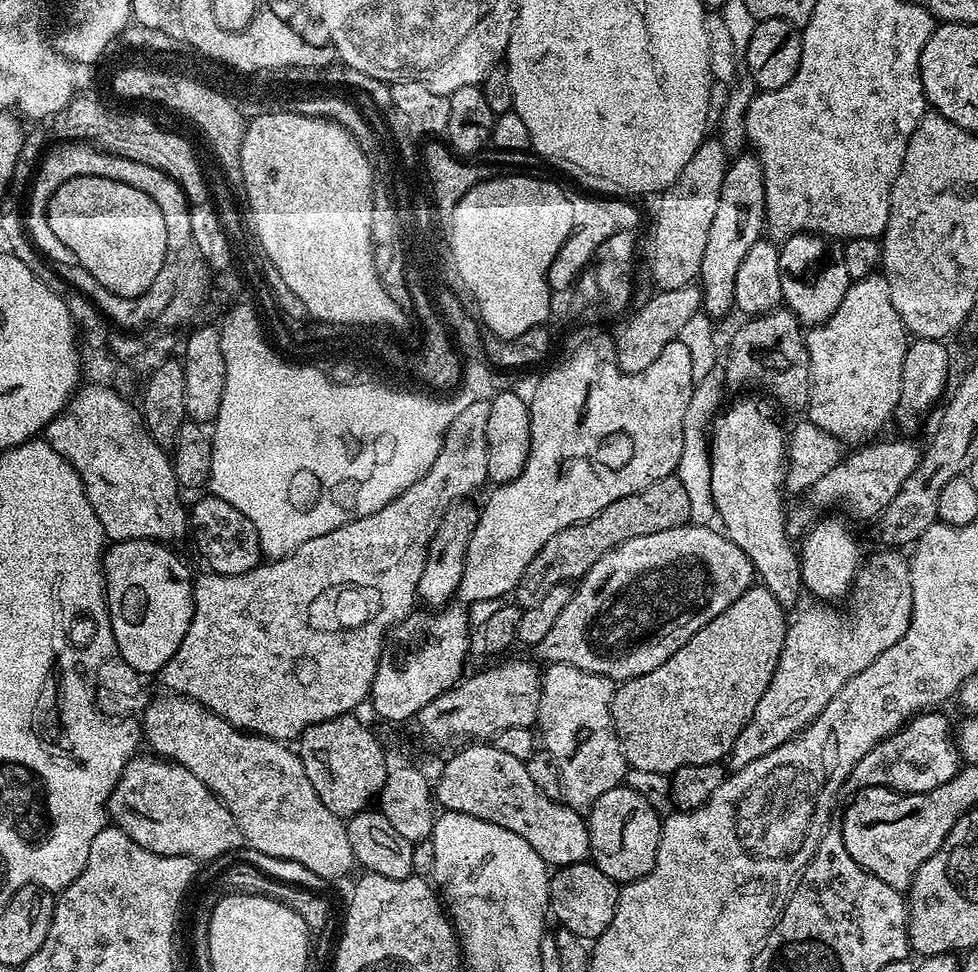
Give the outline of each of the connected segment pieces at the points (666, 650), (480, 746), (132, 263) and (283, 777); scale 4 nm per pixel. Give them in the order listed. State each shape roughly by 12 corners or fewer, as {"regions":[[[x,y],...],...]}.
{"regions":[[[689,522],[607,551],[541,663],[623,682],[666,662],[755,581]],[[472,742],[435,781],[441,809],[514,830],[550,866],[589,859],[585,817],[527,763]],[[72,178],[48,204],[54,235],[106,290],[140,296],[166,258],[153,200]],[[188,696],[145,703],[143,739],[227,806],[247,847],[326,882],[348,825],[299,751]]]}

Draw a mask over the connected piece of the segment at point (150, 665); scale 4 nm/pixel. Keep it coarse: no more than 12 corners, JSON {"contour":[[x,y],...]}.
{"contour":[[154,540],[104,554],[116,652],[139,674],[174,658],[193,573]]}

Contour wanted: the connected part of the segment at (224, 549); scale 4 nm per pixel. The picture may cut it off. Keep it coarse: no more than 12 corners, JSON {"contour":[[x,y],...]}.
{"contour":[[211,494],[191,505],[207,567],[246,574],[262,562],[258,530]]}

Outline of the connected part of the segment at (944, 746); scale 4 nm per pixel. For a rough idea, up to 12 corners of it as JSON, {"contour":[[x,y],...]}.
{"contour":[[943,711],[912,717],[847,787],[929,792],[962,767]]}

